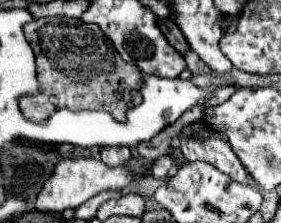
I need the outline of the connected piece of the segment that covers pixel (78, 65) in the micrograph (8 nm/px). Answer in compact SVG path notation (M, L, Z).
M42 17L26 23L24 33L36 55L36 75L40 83L34 99L20 99L20 109L30 121L46 121L56 107L68 107L72 111L104 109L118 121L124 119L126 107L130 107L136 99L134 95L138 95L142 73L136 65L120 57L98 25L72 17Z

